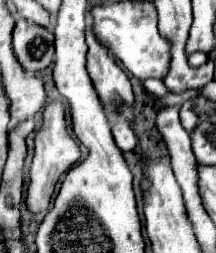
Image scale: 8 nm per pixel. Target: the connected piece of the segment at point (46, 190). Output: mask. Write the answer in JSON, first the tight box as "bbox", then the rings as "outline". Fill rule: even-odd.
{"bbox":[27,100,81,212],"outline":[[[59,100],[49,102],[43,106],[43,120],[39,130],[35,130],[35,154],[29,170],[29,194],[27,194],[27,206],[31,212],[43,212],[49,206],[49,198],[53,194],[53,186],[59,180],[63,172],[67,172],[77,160],[81,158],[79,142],[69,134],[67,122],[65,122],[65,110]]]}

